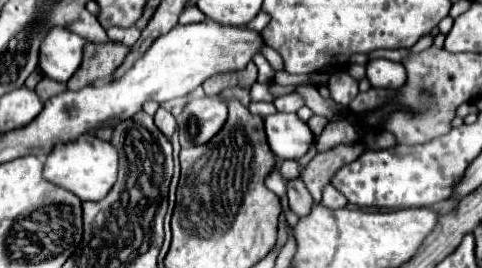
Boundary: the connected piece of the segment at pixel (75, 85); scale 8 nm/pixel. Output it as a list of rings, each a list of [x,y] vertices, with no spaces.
[[[116,41],[86,43],[84,61],[68,81],[68,89],[82,89],[92,81],[108,79],[108,75],[112,75],[114,69],[124,63],[128,53],[130,53],[130,47]]]

